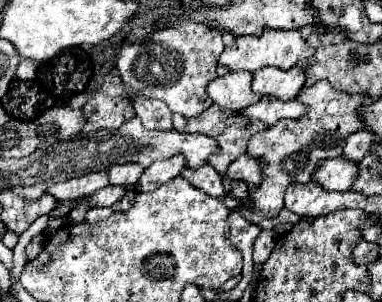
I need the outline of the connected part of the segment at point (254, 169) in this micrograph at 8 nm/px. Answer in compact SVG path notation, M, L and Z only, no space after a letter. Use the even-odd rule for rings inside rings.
M241 156L239 160L235 160L229 170L223 174L223 178L231 178L231 180L241 180L249 186L257 186L261 180L261 168L257 160L251 160L251 156Z

